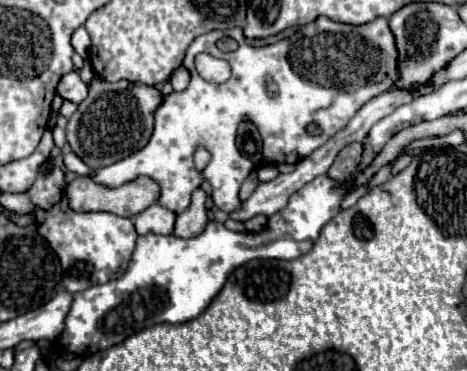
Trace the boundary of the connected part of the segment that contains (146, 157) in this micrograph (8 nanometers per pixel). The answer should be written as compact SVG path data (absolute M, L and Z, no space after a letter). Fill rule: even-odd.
M319 16L289 40L261 48L249 46L241 28L211 30L191 42L183 66L191 72L191 84L187 90L163 98L155 112L155 130L147 146L121 162L97 170L93 178L105 186L121 186L137 176L151 176L161 186L159 204L175 214L189 208L191 192L203 180L211 184L213 202L219 210L227 214L239 210L239 188L257 168L253 160L237 149L237 126L241 120L257 124L263 136L261 164L297 164L341 132L367 100L387 92L397 76L395 38L385 18L351 26ZM225 36L239 42L235 52L221 52L215 46ZM199 52L227 60L231 64L231 78L223 84L203 80L193 64ZM309 122L317 122L323 134L309 136L305 132ZM197 148L205 148L211 154L203 172L197 172L193 164Z

